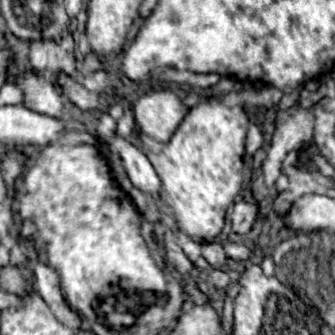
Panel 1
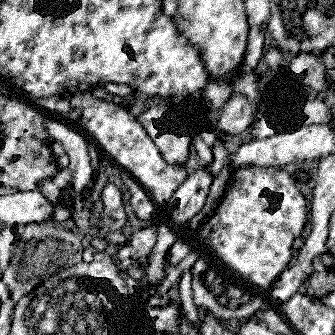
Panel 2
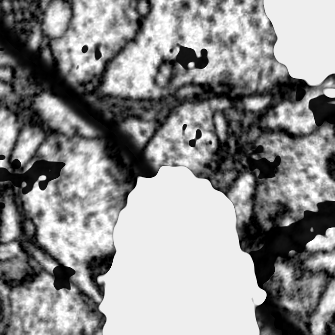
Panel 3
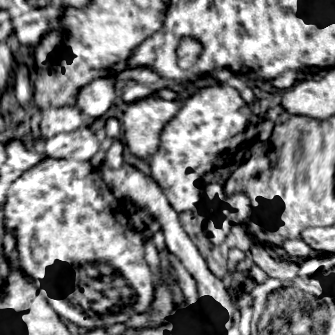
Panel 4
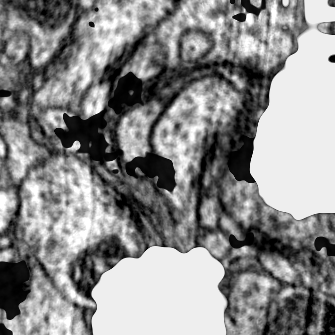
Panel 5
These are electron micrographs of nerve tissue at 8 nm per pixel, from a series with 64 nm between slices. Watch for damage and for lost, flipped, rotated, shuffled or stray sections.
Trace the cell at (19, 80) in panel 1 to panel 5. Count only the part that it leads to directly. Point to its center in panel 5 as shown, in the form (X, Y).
(54, 122)

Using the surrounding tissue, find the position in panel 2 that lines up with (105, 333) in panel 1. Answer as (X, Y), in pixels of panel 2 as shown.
(242, 312)

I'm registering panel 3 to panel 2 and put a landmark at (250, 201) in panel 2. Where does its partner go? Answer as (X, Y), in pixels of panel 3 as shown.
(83, 174)

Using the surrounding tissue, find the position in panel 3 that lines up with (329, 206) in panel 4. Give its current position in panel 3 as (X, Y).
(331, 191)

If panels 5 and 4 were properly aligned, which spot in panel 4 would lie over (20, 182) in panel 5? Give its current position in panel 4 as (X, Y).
(12, 182)

